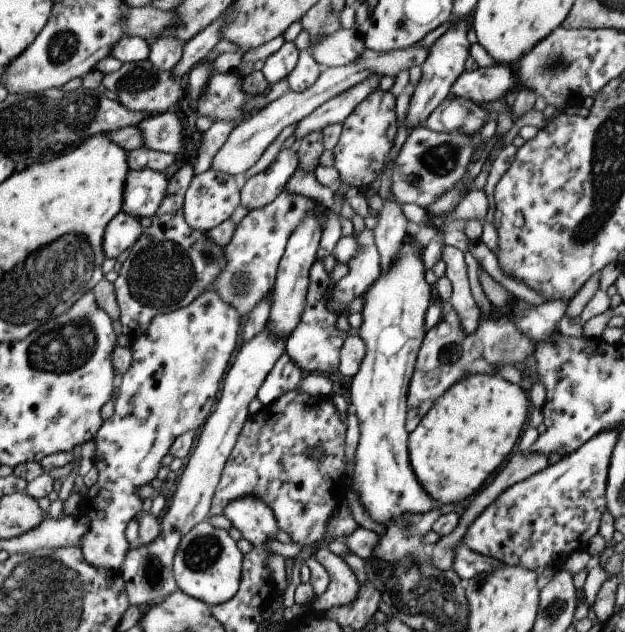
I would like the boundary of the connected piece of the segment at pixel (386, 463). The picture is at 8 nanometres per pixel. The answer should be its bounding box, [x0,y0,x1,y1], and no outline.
[349,233,439,527]

